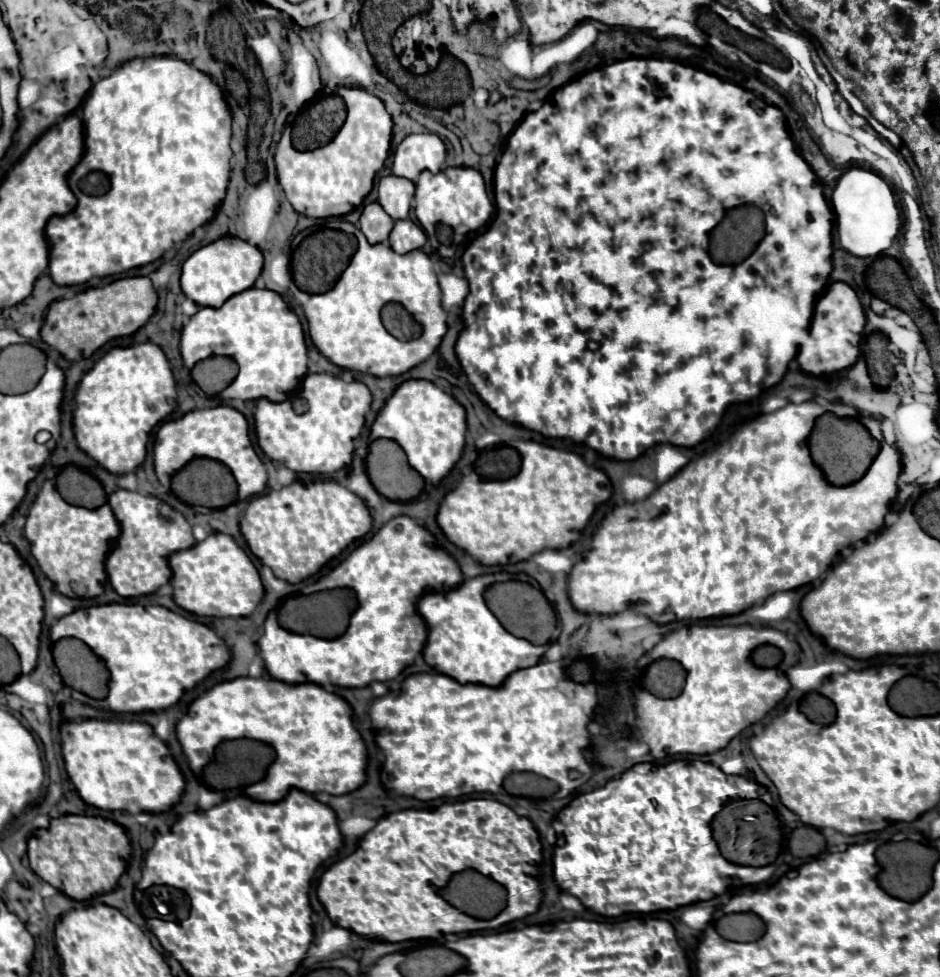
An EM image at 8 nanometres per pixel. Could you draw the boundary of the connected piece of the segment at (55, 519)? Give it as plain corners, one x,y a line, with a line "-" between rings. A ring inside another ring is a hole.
48,479
40,487
24,525
30,553
38,561
42,573
66,597
88,599
102,593
102,581
106,579
104,559
116,545
118,535
120,525
108,505
102,505
100,509
76,509
76,505
68,505
62,499
54,482

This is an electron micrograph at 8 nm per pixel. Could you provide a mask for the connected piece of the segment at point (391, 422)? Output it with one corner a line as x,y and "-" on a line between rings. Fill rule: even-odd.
424,379
404,381
384,403
370,429
370,439
392,439
408,455
408,463
428,483
438,483
460,459
466,435
466,411
464,407

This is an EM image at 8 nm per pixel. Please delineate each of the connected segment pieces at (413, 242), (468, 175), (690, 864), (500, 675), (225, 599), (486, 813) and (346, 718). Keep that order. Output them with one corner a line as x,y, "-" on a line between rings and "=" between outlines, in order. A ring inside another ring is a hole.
404,219
394,223
394,229
388,241
396,253
408,253
408,251
420,249
426,243
426,235
412,219
=
448,167
436,175
428,171
420,173
414,201
414,215
426,231
430,245
442,257
450,257
446,255
446,247
460,245
468,233
487,226
495,211
493,202
486,195
482,175
470,167
=
670,761
666,765
654,765
654,763
640,763
634,765
632,769
628,769
626,773
622,773
622,777
608,781
604,787
598,787
590,793
582,793
578,797
574,797
554,819
554,829
558,831
558,835
564,835
566,843
563,847
559,847
554,851
554,881
558,883
558,887
574,897
580,899
580,903
604,917
620,917
626,913
656,913
656,911
666,911
666,909
676,909
676,907
684,907
684,905
692,905
698,901
708,901
716,895
722,895
728,887
740,887
740,885
758,885
764,883
766,879
772,877
776,865
766,865
760,869
752,869
752,867
744,867
744,865
732,865
730,861
726,861
720,851
716,849
716,841
712,839
712,831
710,831
710,821
712,817
724,807
724,803
728,799
734,797
748,797
748,793
752,793
752,797
756,797
758,793
758,783
756,781
748,781
746,777
738,777
738,775
724,775
718,767
714,767
712,763
704,763
704,761
=
499,572
478,575
464,579
458,587
442,593
426,593
418,601
418,615
428,627
428,639
424,649
424,661
442,675
456,679
458,683
480,683
488,687
498,687
516,669
532,667
542,661
548,645
528,645
510,633
500,629
500,623
488,609
484,609
482,593
490,585
508,580
520,580
540,588
538,582
524,573
=
210,533
190,549
172,553
168,563
172,569
174,603
188,613
200,617
248,617
264,595
254,563
230,535
=
466,799
466,801
456,801
456,803
442,803
440,807
434,807
434,809
406,809
406,811
396,811
396,813
390,813
386,817
382,817
376,827
372,831
368,831
360,841
358,841
358,847
352,855
332,863
324,875
320,877
320,883
318,883
318,899
320,903
324,905
330,921
338,927
342,925
344,929
356,933
356,935
362,935
366,939
372,939
372,941
388,941
388,943
396,943
396,941
410,941
410,939
432,939
436,941
438,937
442,935
448,935
448,933
474,933
474,931
490,931
490,929
496,929
504,923
510,923
510,921
516,921
516,919
522,919
526,915
532,915
538,911
538,905
540,905
540,899
542,899
542,893
540,893
540,887
538,887
538,881
534,879
534,873
536,873
536,863
542,860
542,845
540,845
540,839
538,839
538,833
534,829
534,825
526,819
526,817
518,817
510,807
494,801
494,799
-
464,869
474,869
478,873
484,873
486,877
492,877
494,881
500,881
500,885
504,885
504,889
508,891
508,905
504,907
504,911
500,911
492,921
476,921
474,917
464,917
464,913
456,913
456,909
452,909
438,893
436,889
444,887
448,883
448,877
452,873
458,873
458,871
464,871
=
238,677
232,681
222,681
208,691
204,691
198,699
192,701
188,707
188,713
178,721
178,743
186,755
188,767
196,773
200,771
214,753
214,747
222,739
256,739
262,743
268,743
276,759
268,765
264,779
260,783
246,787
246,795
254,801
274,803
280,801
288,789
300,789
304,793
330,793
330,795
344,795
354,789
358,789
364,783
364,769
366,769
366,747
352,725
352,709
350,705
336,697
334,693
326,691
320,685
312,683
300,683
300,685
288,685
270,677

